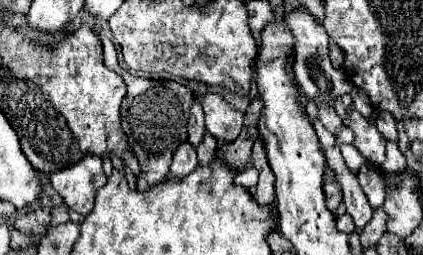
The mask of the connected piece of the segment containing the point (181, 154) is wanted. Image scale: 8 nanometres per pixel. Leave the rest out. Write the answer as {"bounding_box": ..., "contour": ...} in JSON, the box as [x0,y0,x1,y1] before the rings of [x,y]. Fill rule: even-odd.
{"bounding_box":[168,142,198,180],"contour":[[[186,142],[186,144],[182,144],[182,146],[174,152],[174,162],[172,162],[172,166],[170,166],[168,180],[180,180],[182,176],[188,176],[190,172],[194,172],[196,166],[198,166],[196,150]]]}

